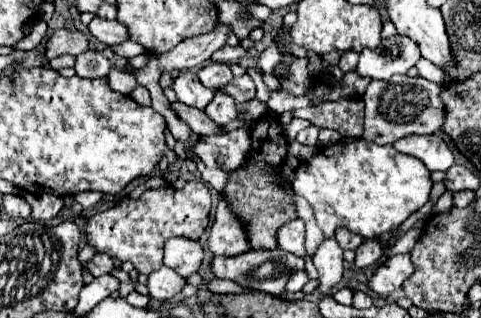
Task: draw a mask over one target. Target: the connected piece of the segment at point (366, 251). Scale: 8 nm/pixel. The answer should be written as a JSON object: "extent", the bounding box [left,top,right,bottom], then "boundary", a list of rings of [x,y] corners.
{"extent":[354,239,384,269],"boundary":[[[368,239],[364,241],[358,249],[356,249],[356,259],[354,259],[354,267],[356,269],[366,269],[368,265],[376,263],[378,257],[384,253],[384,249],[380,247],[380,243]]]}

